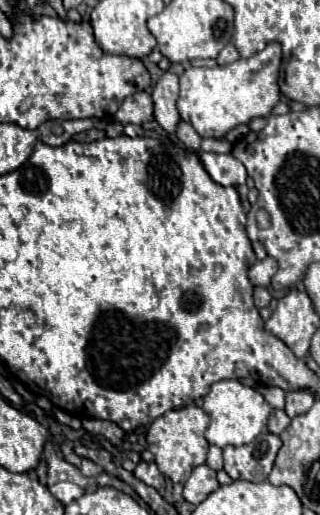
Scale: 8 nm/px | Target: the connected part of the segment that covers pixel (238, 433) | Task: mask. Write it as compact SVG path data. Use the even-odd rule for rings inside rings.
M219 380L211 386L209 394L203 398L203 410L209 414L209 428L205 430L205 438L215 446L243 446L257 438L267 426L267 418L271 406L267 400L253 388L241 384L239 380Z

